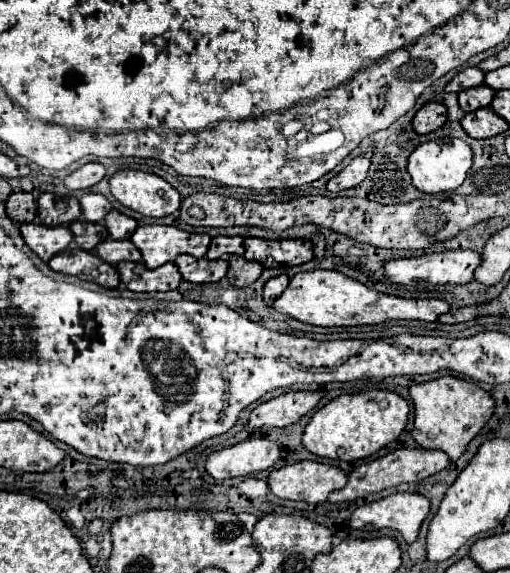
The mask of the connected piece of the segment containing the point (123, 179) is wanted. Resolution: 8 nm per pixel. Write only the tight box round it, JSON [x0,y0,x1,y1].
[109,169,181,217]

